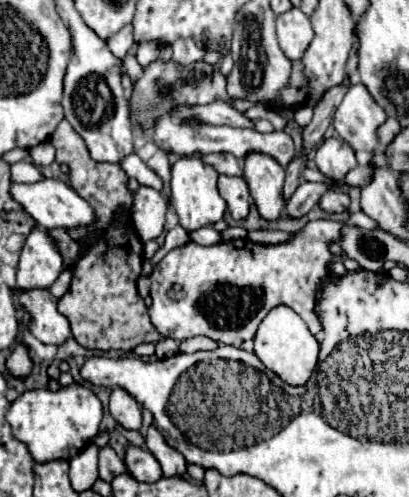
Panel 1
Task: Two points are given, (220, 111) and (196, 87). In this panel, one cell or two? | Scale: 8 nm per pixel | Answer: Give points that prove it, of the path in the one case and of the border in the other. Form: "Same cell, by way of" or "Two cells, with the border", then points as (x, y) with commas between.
Two cells, with the border (173, 117), (174, 113), (178, 111), (180, 107), (199, 107), (205, 104), (215, 103), (216, 101), (227, 101)

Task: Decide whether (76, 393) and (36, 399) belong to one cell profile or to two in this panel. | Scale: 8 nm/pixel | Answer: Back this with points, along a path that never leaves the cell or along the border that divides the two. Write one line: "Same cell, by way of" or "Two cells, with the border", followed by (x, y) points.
Same cell, by way of (56, 395)

